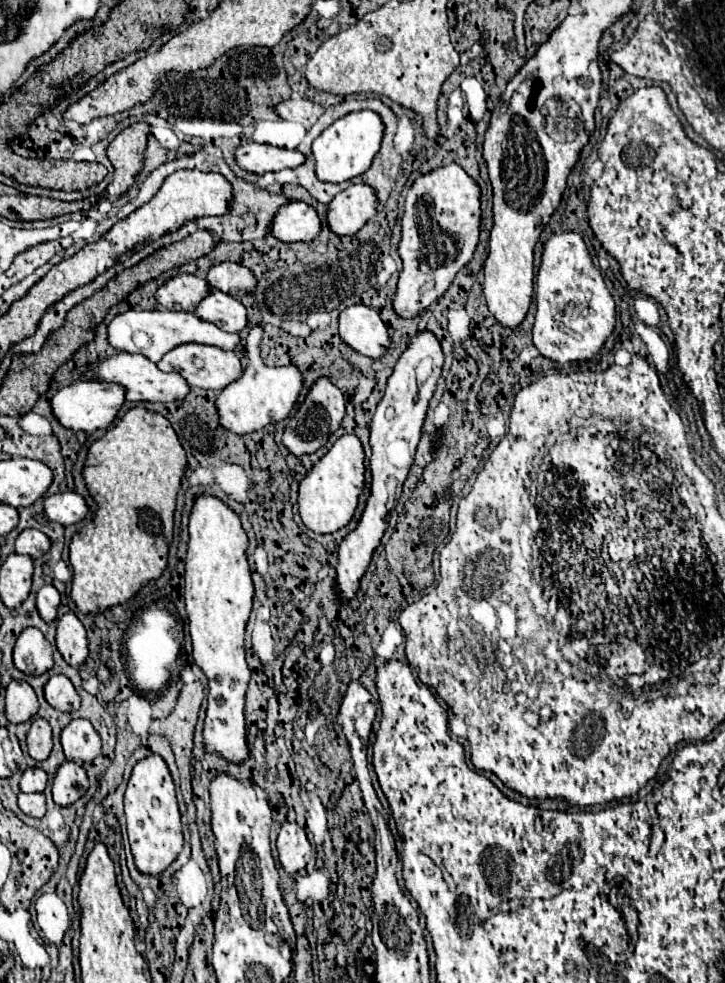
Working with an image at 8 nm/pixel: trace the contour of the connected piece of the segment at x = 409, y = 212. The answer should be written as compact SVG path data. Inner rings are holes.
M444 165L414 181L406 195L402 239L398 245L398 255L404 263L398 289L392 297L398 317L414 319L446 295L456 273L474 255L480 233L480 215L480 189L460 165Z

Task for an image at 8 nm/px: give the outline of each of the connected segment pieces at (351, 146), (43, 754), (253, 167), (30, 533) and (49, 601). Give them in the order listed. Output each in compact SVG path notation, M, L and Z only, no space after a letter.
M356 111L334 121L312 143L312 155L316 163L316 177L326 183L342 183L362 175L372 165L374 155L380 149L384 125L372 111Z
M40 717L32 719L32 727L28 731L26 743L28 743L28 755L32 759L36 761L48 759L52 751L52 729L46 719L40 719Z
M246 143L236 149L236 163L248 173L264 175L268 171L280 171L286 167L294 169L304 163L304 155L298 151L282 149L282 147Z
M24 529L16 539L16 553L30 555L32 559L42 557L50 547L50 539L38 529Z
M44 585L36 595L36 607L46 623L50 623L56 617L58 605L60 605L60 593L54 589L54 585Z

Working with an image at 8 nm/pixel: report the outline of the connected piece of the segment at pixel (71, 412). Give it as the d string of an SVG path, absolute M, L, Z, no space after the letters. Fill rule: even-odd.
M74 381L72 385L60 389L50 401L52 413L62 427L84 433L110 427L122 403L124 403L124 389L116 387L116 383L84 383L84 381Z

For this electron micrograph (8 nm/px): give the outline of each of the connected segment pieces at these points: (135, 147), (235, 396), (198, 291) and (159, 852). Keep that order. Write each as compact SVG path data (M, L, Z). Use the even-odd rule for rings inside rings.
M134 123L126 127L122 133L114 137L114 141L106 147L106 157L114 167L114 179L106 187L108 199L118 199L128 191L136 173L142 169L142 153L146 149L148 125Z
M262 325L254 327L248 333L246 353L248 353L250 361L248 361L246 373L242 373L240 379L236 379L228 387L224 387L216 399L220 423L224 423L224 427L228 427L230 431L236 431L236 433L252 433L270 423L282 421L284 417L288 417L288 413L294 407L298 393L302 389L302 377L300 377L300 371L296 371L296 367L264 365L264 361L260 359L260 349L258 349L260 339L262 339Z
M180 273L168 279L156 291L156 305L170 311L194 311L196 303L208 295L210 287L204 279L190 273Z
M150 753L134 765L124 795L124 809L128 823L128 839L138 871L148 875L160 875L160 871L164 871L178 857L184 839L174 781L166 761L158 753Z

